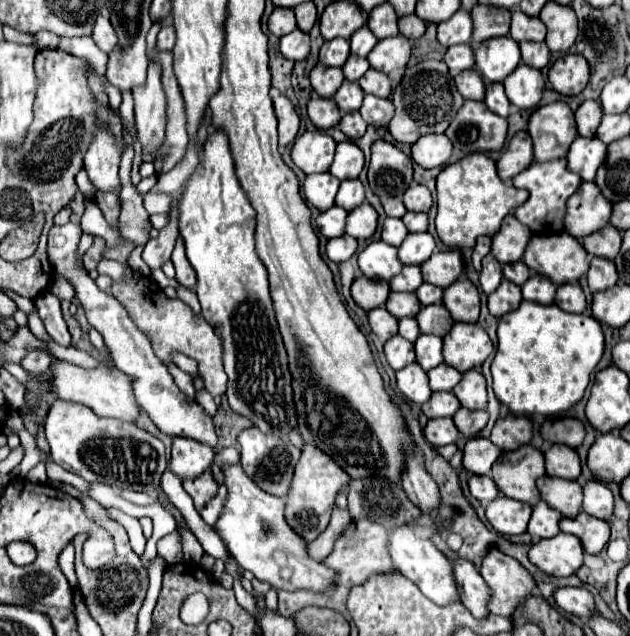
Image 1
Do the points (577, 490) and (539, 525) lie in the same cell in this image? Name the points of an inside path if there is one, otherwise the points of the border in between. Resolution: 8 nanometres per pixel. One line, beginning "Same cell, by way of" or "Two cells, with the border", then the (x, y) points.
Two cells, with the border (540, 500), (545, 501), (545, 503), (547, 503), (549, 507), (552, 507), (553, 509), (559, 511), (562, 517)

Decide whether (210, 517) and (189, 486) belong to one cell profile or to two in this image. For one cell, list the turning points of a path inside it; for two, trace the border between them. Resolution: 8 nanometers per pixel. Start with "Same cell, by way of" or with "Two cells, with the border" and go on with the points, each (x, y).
Two cells, with the border (200, 512), (200, 510), (203, 509), (203, 507), (217, 494), (218, 487)

